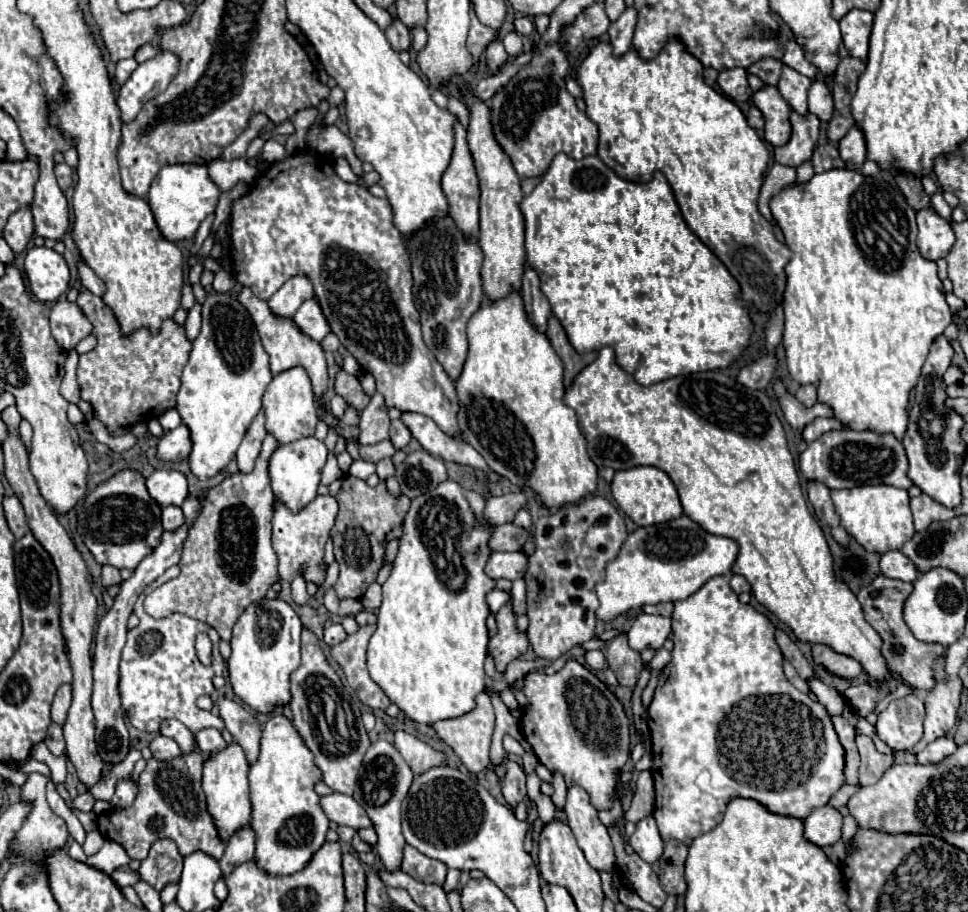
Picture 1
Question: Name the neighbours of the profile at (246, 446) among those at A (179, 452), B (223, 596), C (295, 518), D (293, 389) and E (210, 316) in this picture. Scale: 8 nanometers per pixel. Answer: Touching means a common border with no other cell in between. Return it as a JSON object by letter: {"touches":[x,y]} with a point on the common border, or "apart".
{"A":"apart","B":{"touches":[256,458]},"C":"apart","D":{"touches":[265,419]},"E":{"touches":[246,431]}}

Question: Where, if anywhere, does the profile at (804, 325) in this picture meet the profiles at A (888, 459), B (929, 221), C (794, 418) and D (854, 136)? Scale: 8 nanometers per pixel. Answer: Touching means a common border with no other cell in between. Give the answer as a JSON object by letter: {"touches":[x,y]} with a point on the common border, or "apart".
{"A":{"touches":[876,431]},"B":{"touches":[916,242]},"C":{"touches":[828,405]},"D":{"touches":[852,168]}}

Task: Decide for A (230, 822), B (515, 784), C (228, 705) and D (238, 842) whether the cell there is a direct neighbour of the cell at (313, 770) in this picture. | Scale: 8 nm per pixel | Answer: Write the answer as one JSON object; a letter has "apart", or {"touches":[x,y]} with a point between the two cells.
{"A":{"touches":[249,793]},"B":"apart","C":{"touches":[259,745]},"D":{"touches":[255,839]}}

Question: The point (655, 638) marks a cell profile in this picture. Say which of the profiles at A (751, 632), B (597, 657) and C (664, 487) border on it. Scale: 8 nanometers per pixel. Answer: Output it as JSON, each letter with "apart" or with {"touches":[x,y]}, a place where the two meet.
{"A":{"touches":[671,626]},"B":"apart","C":"apart"}

